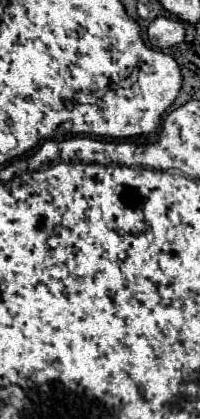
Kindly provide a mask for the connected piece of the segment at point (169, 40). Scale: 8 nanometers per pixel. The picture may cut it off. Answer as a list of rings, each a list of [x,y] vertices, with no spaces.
[[[158,17],[148,25],[148,39],[154,47],[168,49],[184,41],[184,25],[178,19]]]

